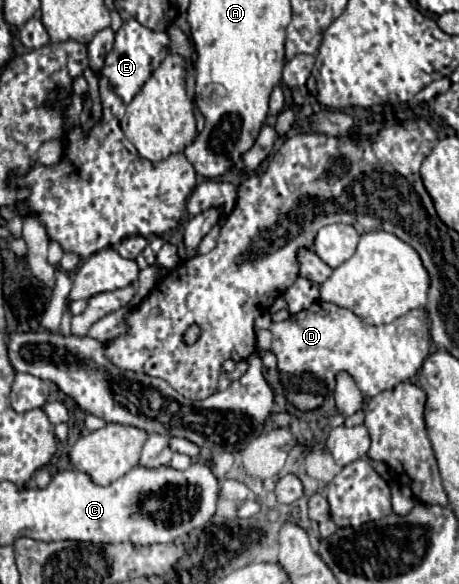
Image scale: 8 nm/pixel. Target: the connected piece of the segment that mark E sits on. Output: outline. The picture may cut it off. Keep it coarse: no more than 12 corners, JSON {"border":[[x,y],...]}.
{"border":[[136,19],[116,33],[102,75],[124,105],[168,55]]}

